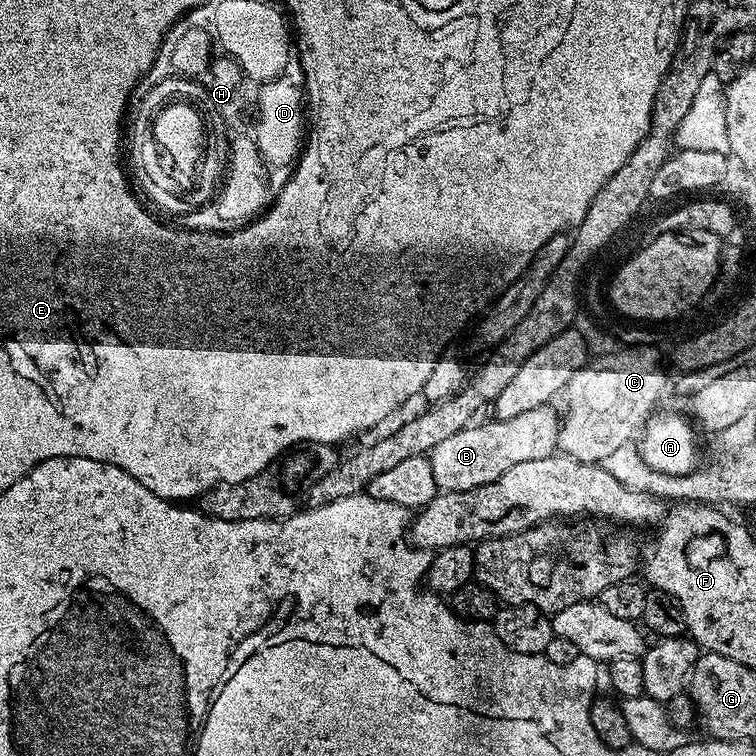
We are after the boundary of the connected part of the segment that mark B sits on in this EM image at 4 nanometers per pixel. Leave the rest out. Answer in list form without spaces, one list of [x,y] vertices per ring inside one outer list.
[[[545,406],[526,410],[526,414],[518,414],[514,418],[505,420],[489,419],[489,424],[473,423],[467,428],[458,430],[458,434],[450,434],[450,438],[445,438],[443,442],[438,442],[428,453],[429,468],[432,471],[432,478],[440,492],[465,492],[474,490],[483,484],[494,482],[510,466],[518,466],[518,462],[534,462],[534,458],[546,458],[557,451],[560,439],[560,421],[555,407]]]

